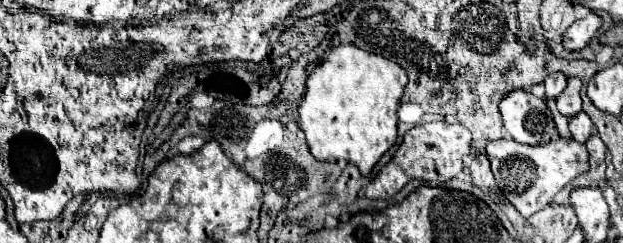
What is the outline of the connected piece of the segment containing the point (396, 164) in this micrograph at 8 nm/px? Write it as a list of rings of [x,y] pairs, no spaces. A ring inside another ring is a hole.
[[[429,122],[411,128],[399,150],[395,152],[393,160],[377,174],[373,182],[369,182],[363,190],[363,198],[393,198],[409,180],[423,180],[433,184],[443,184],[453,180],[463,170],[463,160],[471,150],[471,134],[461,124],[447,124],[447,122]]]

